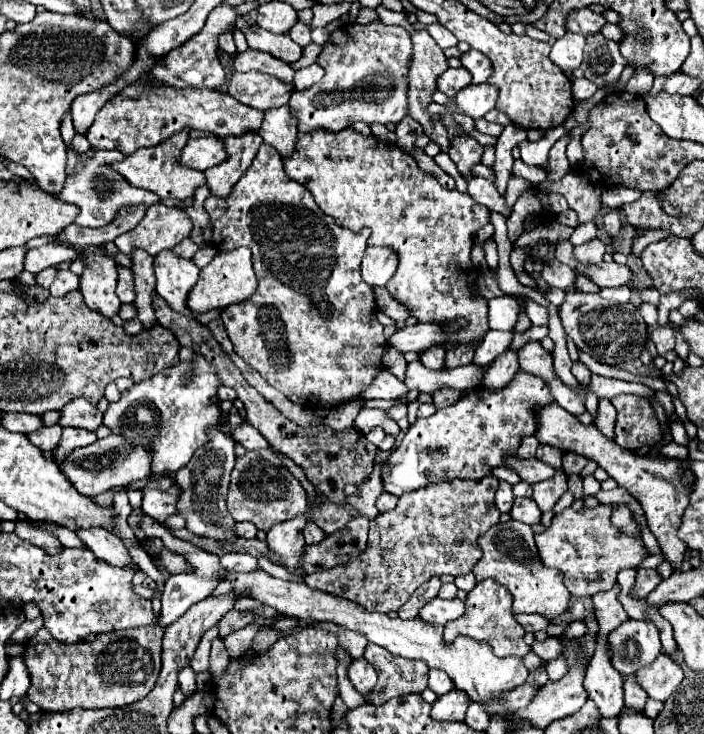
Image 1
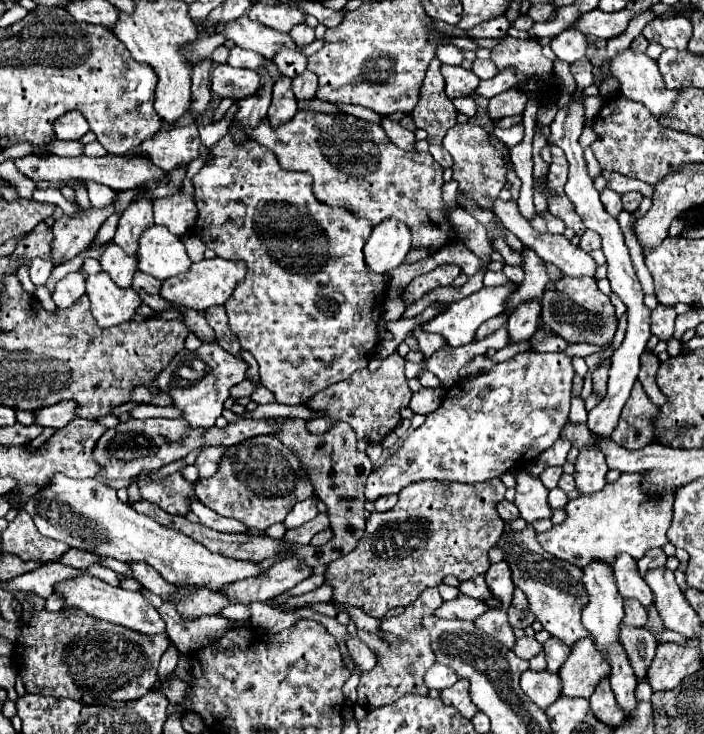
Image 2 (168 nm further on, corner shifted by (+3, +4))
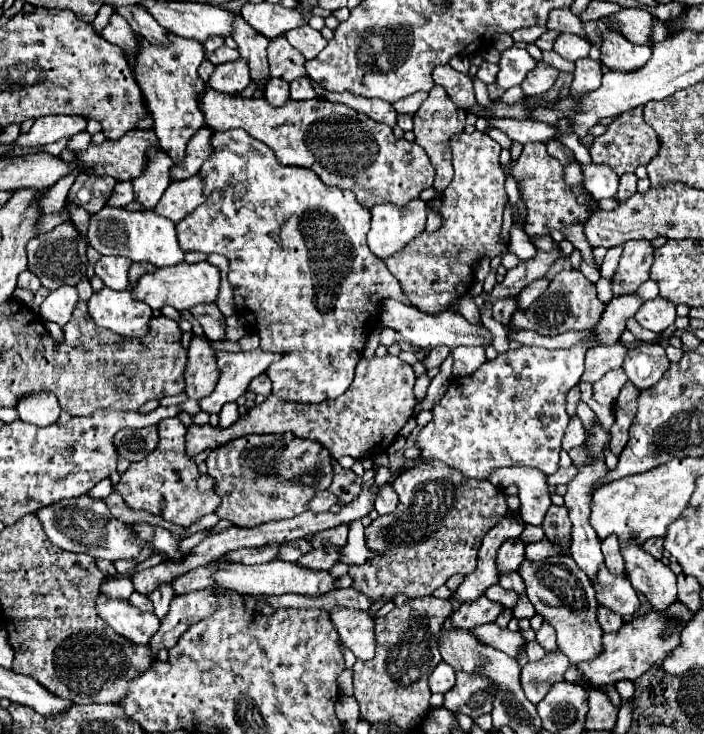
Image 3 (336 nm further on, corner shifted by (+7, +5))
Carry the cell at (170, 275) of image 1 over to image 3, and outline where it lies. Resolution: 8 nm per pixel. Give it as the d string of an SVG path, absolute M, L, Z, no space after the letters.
M104 206L100 212L90 216L88 244L102 256L126 256L132 262L152 262L156 268L174 266L184 260L174 222L158 216L154 210L132 212L126 208Z

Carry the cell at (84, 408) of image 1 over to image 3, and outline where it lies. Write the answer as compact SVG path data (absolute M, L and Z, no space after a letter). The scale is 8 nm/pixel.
M48 392L28 394L16 404L18 418L34 426L54 424L60 416L60 404L57 397Z

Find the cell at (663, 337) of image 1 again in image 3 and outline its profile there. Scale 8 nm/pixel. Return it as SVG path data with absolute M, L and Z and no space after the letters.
M656 296L654 300L648 300L636 314L636 322L652 332L664 332L670 324L674 324L676 320L676 304Z

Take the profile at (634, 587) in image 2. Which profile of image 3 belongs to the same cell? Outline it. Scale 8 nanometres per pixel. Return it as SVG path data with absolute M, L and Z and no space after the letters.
M606 536L606 540L602 540L602 552L604 552L604 562L610 568L610 572L626 574L624 560L620 554L620 544L618 544L616 536Z

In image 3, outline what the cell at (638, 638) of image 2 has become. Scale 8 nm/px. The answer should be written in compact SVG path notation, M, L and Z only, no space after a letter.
M598 606L596 616L598 616L598 624L600 624L600 628L602 628L604 632L616 632L616 630L624 624L622 616L620 616L620 614L614 614L614 612L608 610L606 606Z

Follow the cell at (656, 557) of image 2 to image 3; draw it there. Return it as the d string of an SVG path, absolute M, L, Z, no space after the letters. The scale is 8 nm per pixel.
M650 538L650 540L646 540L644 542L644 550L660 560L662 552L664 552L664 538Z

